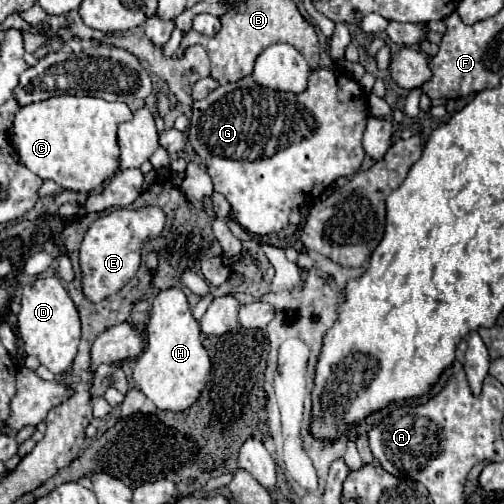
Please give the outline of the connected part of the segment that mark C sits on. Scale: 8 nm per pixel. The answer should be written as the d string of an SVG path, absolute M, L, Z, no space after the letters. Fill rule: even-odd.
M56 95L46 101L30 103L26 107L20 107L20 111L14 117L14 125L10 129L10 143L14 151L18 153L20 161L36 173L40 179L52 179L62 189L70 191L98 191L116 171L118 171L118 141L116 141L116 129L120 123L130 121L132 111L126 103L120 101L104 101L100 97L78 97L78 95Z

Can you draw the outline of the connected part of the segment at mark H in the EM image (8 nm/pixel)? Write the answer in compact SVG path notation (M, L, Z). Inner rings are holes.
M170 287L166 291L160 291L152 303L152 313L150 313L150 321L146 325L146 347L142 351L142 355L136 359L134 365L134 381L136 387L158 407L158 409L170 409L170 411L182 411L188 409L200 395L200 391L206 387L206 383L210 381L210 355L206 351L206 347L202 345L202 331L200 331L200 323L194 319L190 307L188 307L188 299L184 295L184 291L180 287Z

